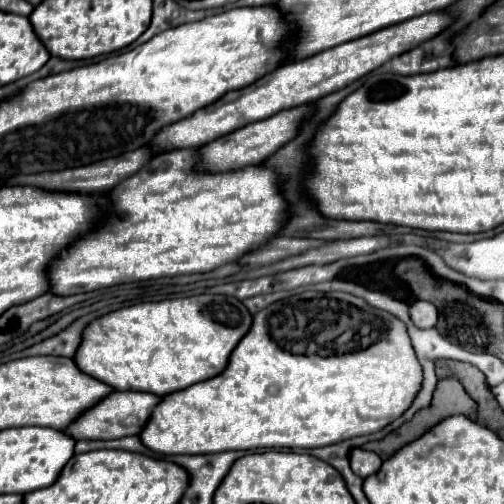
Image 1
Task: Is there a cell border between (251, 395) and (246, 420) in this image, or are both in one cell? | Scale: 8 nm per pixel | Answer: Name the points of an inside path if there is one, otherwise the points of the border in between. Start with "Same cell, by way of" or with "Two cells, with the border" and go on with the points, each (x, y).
Same cell, by way of (241, 406)

